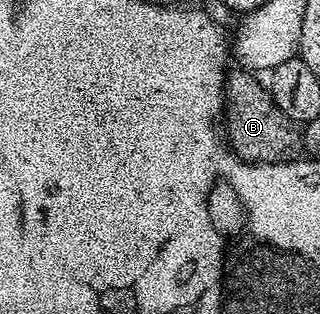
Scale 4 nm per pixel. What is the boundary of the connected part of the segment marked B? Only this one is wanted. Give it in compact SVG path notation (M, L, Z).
M236 70L237 72L230 71L227 76L227 83L225 85L225 106L223 109L223 120L227 125L227 143L232 148L233 153L238 156L241 160L246 160L249 164L292 164L302 155L303 145L301 143L301 132L299 131L298 125L294 121L287 118L287 114L283 114L283 110L279 110L279 106L275 106L273 101L273 95L269 93L268 87L264 83L261 84L256 75L250 74L245 70Z

